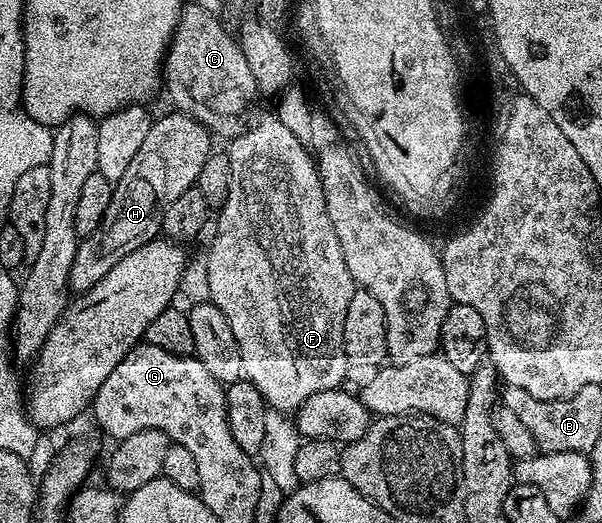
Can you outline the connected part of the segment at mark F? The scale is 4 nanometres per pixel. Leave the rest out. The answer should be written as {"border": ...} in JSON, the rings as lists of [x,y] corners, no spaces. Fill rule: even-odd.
{"border":[[[269,116],[269,118],[260,118],[252,127],[241,129],[239,133],[235,135],[227,143],[226,153],[230,160],[230,192],[226,196],[223,206],[219,207],[217,216],[214,218],[214,226],[216,222],[216,235],[212,238],[212,247],[208,250],[208,294],[207,297],[221,310],[226,316],[226,320],[230,320],[230,332],[234,332],[234,340],[238,344],[240,349],[240,355],[242,356],[242,364],[244,365],[244,378],[254,384],[254,388],[258,388],[258,392],[262,392],[265,402],[273,411],[281,412],[295,412],[300,405],[306,400],[310,400],[310,396],[314,396],[314,392],[326,392],[327,390],[338,390],[345,385],[344,377],[347,376],[348,370],[350,371],[350,363],[346,352],[344,351],[344,325],[346,324],[346,308],[350,308],[350,296],[358,288],[356,283],[353,282],[350,276],[350,268],[346,268],[346,260],[342,256],[342,248],[340,247],[340,241],[338,236],[334,232],[334,224],[330,224],[330,216],[328,215],[328,209],[326,208],[326,196],[324,195],[324,189],[322,188],[322,180],[320,179],[320,172],[316,167],[316,161],[313,155],[310,153],[309,147],[303,146],[298,140],[298,136],[294,136],[294,132],[290,132],[290,128],[286,128],[286,124],[282,124],[282,120],[275,116]]]}

